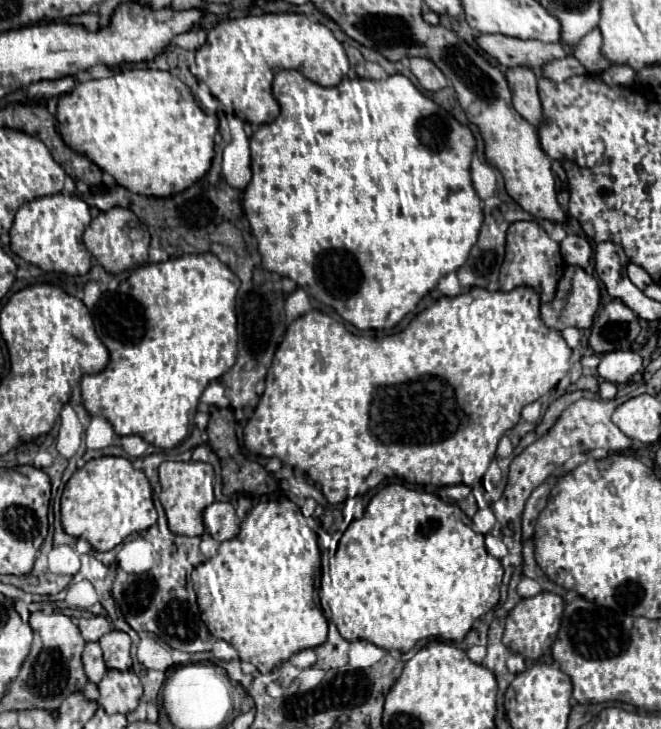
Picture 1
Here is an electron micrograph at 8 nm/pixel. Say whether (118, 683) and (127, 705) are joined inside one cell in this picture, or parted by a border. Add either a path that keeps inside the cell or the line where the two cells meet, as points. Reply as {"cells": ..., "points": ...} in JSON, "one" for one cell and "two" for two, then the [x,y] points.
{"cells":"one","points":[[117,695]]}

